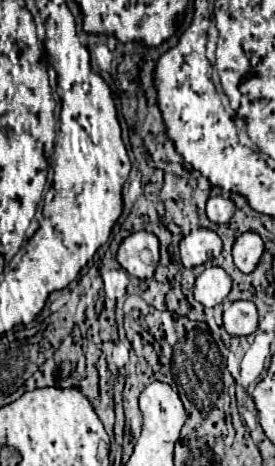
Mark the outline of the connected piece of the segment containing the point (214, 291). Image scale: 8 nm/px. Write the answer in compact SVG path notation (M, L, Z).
M208 267L194 285L194 297L198 303L202 303L206 309L212 309L220 305L232 289L230 275L220 267Z

